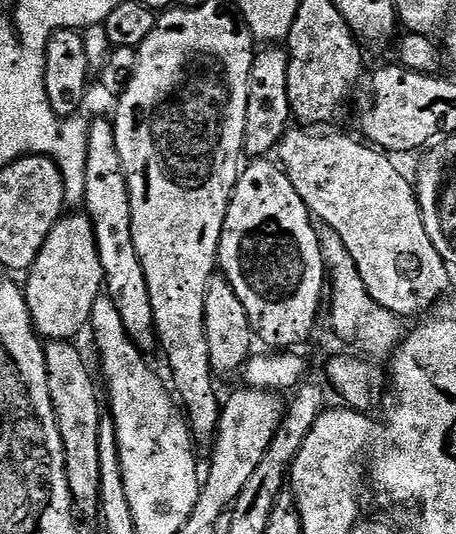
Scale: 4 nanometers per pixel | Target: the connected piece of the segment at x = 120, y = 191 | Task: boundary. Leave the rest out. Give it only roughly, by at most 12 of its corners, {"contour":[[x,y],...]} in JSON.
{"contour":[[111,118],[88,125],[86,197],[107,298],[158,340]]}

